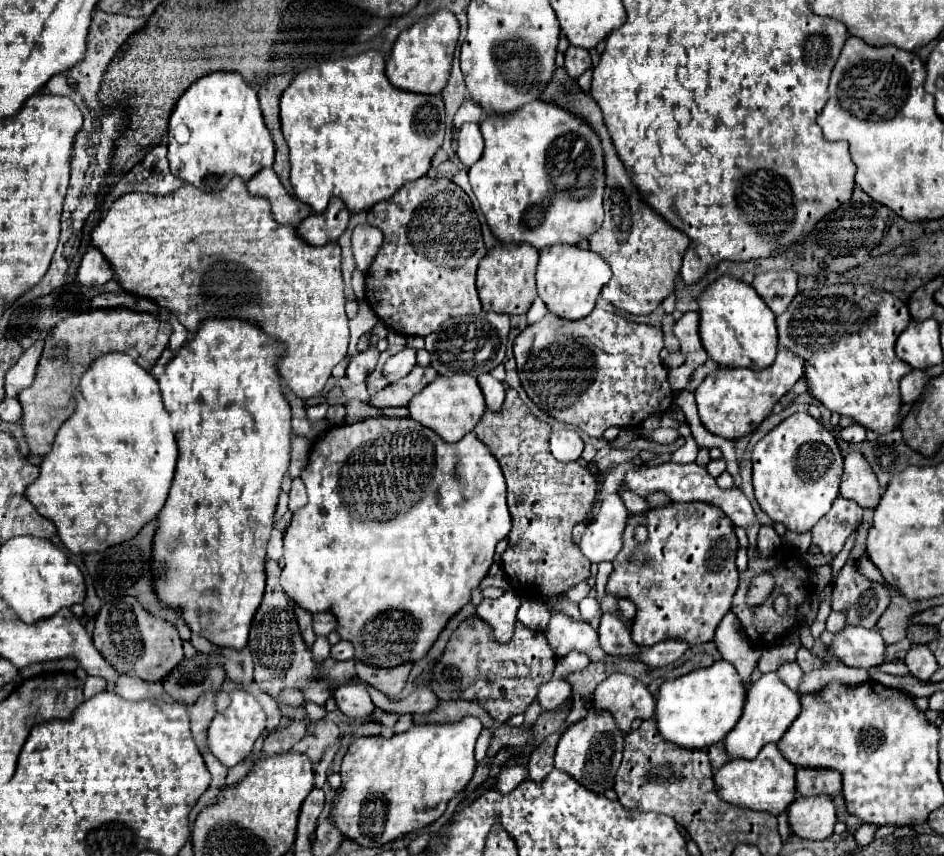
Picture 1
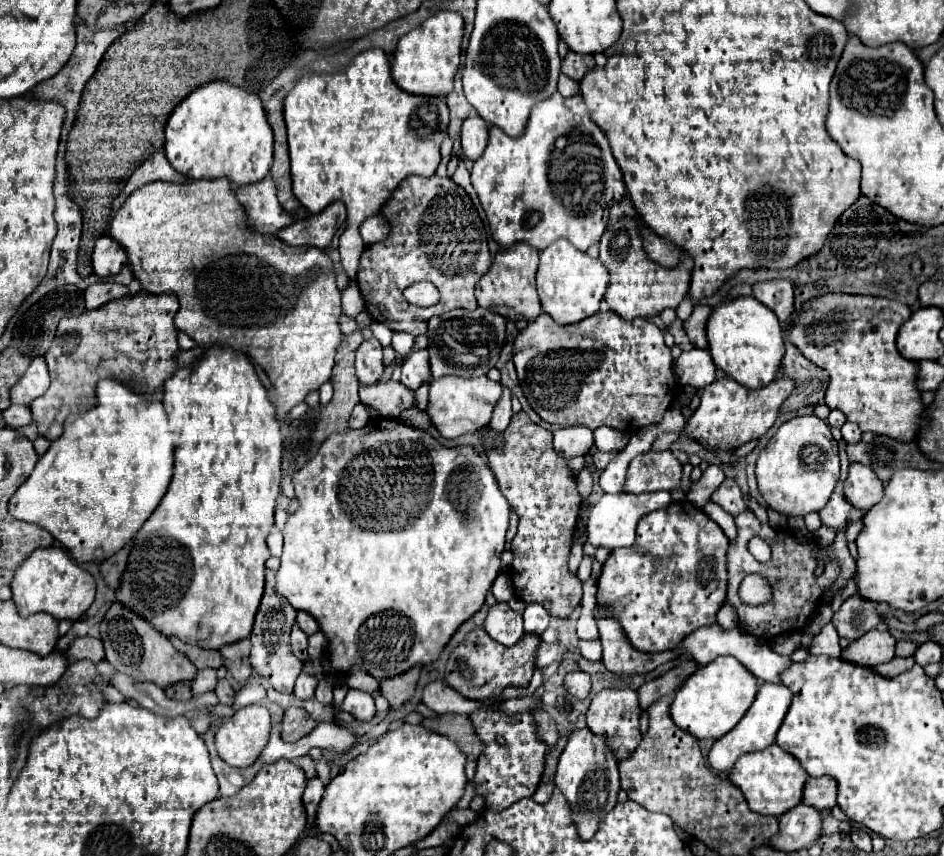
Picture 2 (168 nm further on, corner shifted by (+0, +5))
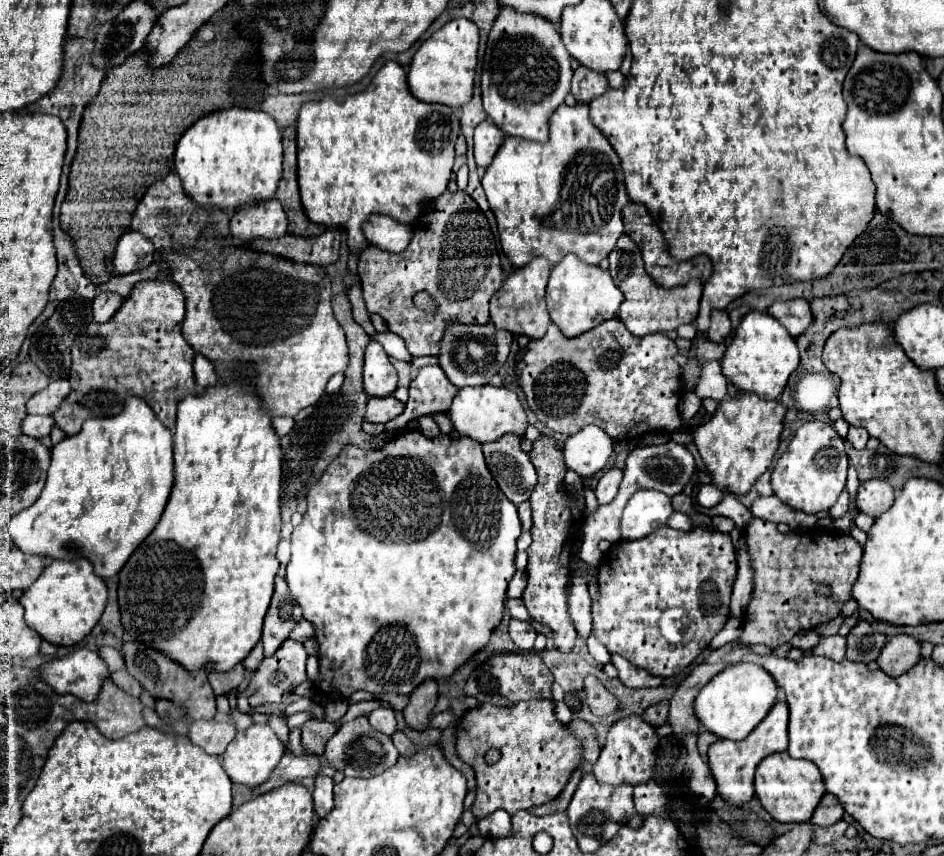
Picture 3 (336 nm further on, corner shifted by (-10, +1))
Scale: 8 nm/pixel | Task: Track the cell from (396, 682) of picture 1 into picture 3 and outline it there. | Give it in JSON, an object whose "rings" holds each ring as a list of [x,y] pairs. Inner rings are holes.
{"rings":[[[432,678],[424,680],[408,696],[408,704],[404,708],[404,720],[410,728],[414,728],[414,730],[428,728],[428,714],[432,712],[434,704],[436,704],[436,696],[438,696],[438,688]]]}

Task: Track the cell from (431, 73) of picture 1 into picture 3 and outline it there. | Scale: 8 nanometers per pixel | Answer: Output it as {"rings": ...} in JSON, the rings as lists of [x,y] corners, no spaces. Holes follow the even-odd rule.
{"rings":[[[454,18],[444,28],[434,32],[416,50],[410,70],[408,86],[412,94],[422,102],[438,102],[446,106],[464,106],[472,98],[474,70],[478,52],[478,30],[468,18]]]}

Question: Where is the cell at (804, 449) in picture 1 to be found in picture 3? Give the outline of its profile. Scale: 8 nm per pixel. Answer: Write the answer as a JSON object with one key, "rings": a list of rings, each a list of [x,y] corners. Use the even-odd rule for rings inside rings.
{"rings":[[[812,420],[798,428],[796,436],[788,444],[788,450],[780,456],[776,468],[772,470],[770,484],[774,494],[792,510],[818,514],[822,510],[830,510],[840,492],[846,488],[846,468],[848,456],[844,450],[844,440],[830,422]]]}

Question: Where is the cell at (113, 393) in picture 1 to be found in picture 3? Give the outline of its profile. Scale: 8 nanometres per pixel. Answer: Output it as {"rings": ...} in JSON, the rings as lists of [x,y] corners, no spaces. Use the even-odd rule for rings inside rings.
{"rings":[[[130,396],[130,398],[126,398],[124,408],[122,408],[122,412],[118,416],[114,416],[110,420],[86,420],[82,430],[76,436],[66,436],[60,444],[56,444],[52,448],[52,464],[48,468],[46,486],[44,486],[42,494],[38,496],[38,500],[30,508],[22,510],[20,514],[16,514],[12,518],[12,522],[10,522],[10,536],[14,540],[14,546],[24,550],[26,554],[40,554],[40,556],[54,558],[54,560],[76,560],[74,556],[84,556],[84,558],[88,558],[92,562],[94,572],[100,578],[108,578],[108,576],[114,576],[114,574],[118,574],[122,570],[122,566],[126,564],[130,554],[154,530],[154,526],[158,524],[158,520],[160,520],[160,516],[164,512],[164,506],[168,502],[172,484],[174,484],[174,444],[172,444],[172,432],[156,418],[152,408],[144,400],[140,400],[136,396]]]}

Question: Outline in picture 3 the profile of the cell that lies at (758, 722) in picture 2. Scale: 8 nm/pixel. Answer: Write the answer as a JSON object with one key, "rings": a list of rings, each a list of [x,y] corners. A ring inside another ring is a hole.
{"rings":[[[778,700],[766,714],[766,718],[744,740],[740,742],[718,740],[710,746],[708,762],[720,796],[734,806],[748,802],[754,796],[754,770],[758,762],[768,754],[784,752],[786,748],[788,748],[788,704],[784,700]]]}

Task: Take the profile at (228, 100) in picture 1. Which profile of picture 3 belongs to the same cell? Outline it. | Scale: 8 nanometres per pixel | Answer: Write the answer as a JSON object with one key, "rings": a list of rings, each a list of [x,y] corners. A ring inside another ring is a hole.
{"rings":[[[232,106],[228,110],[210,112],[196,120],[178,140],[174,154],[176,174],[184,182],[184,190],[192,194],[192,200],[204,206],[218,208],[240,208],[254,200],[272,198],[282,176],[282,134],[276,120],[262,110],[248,110]]]}

